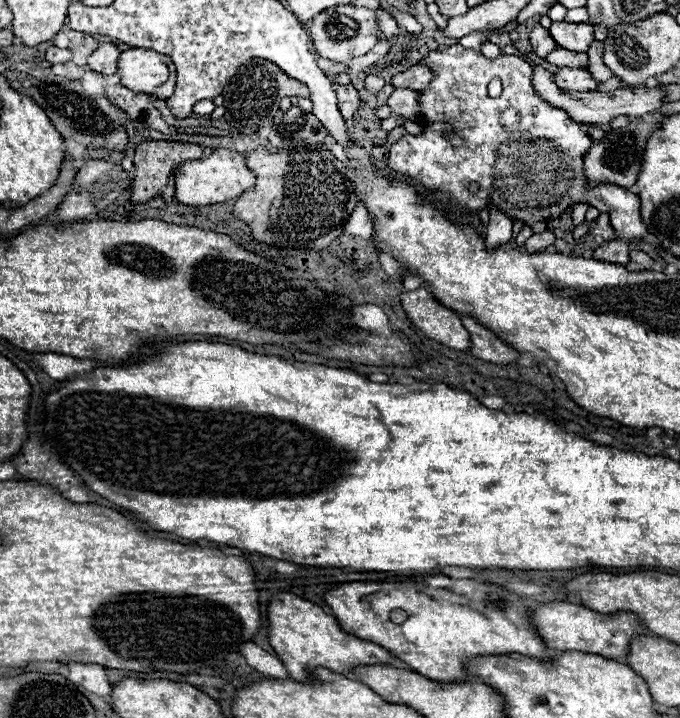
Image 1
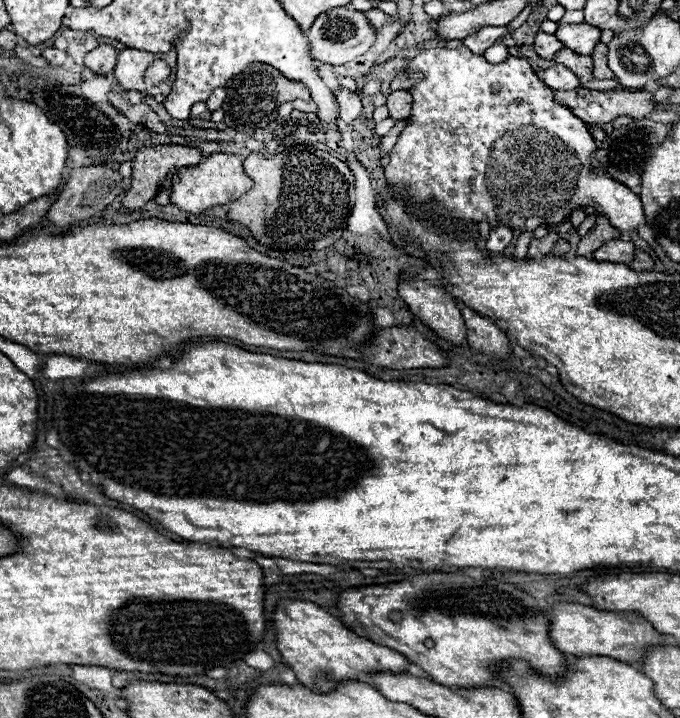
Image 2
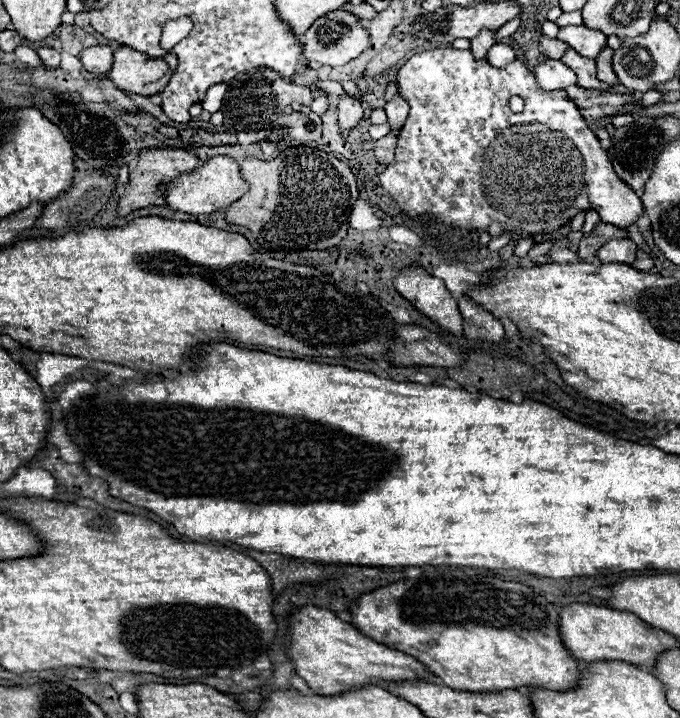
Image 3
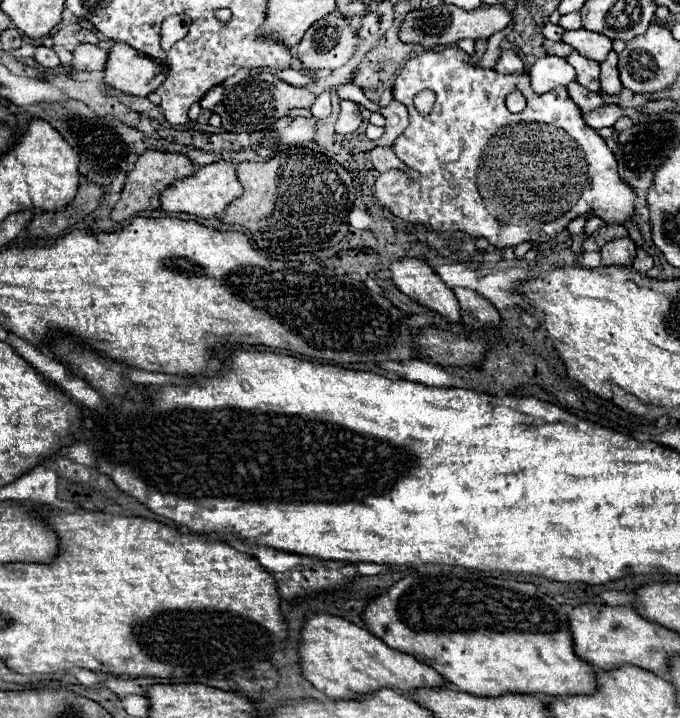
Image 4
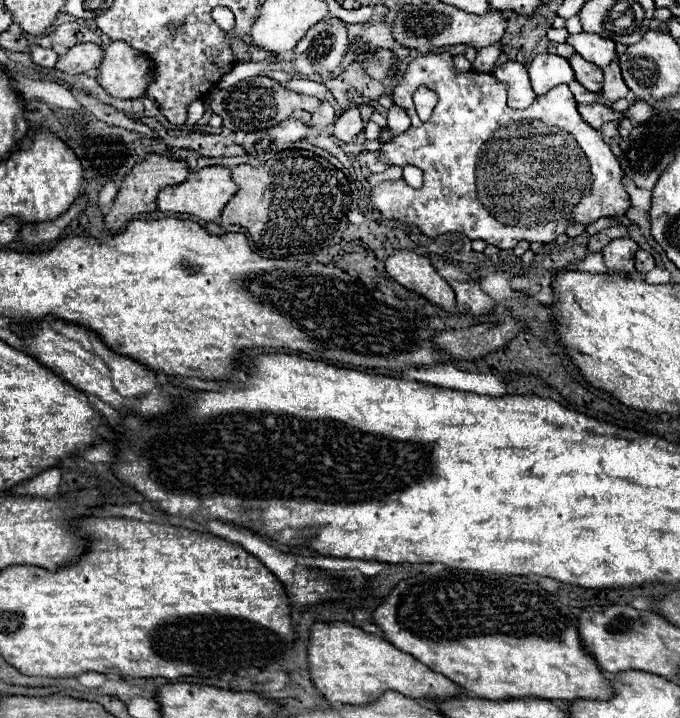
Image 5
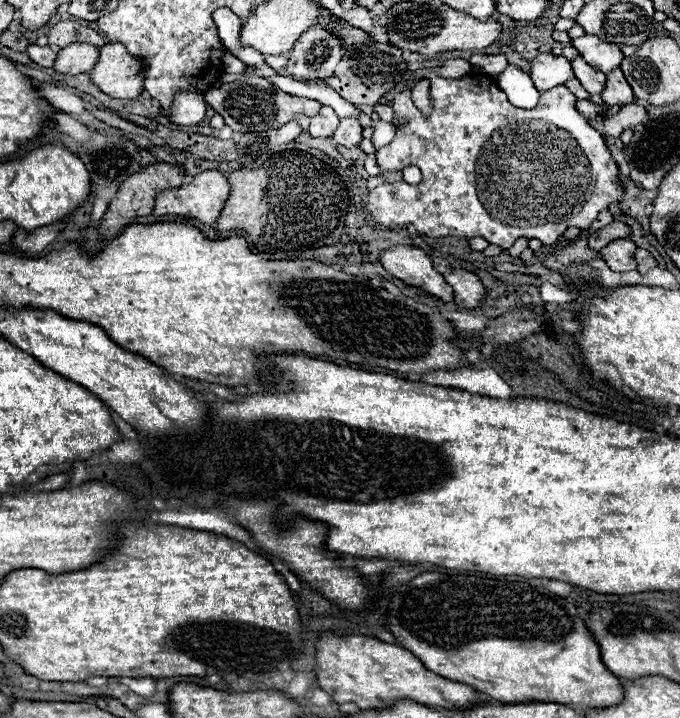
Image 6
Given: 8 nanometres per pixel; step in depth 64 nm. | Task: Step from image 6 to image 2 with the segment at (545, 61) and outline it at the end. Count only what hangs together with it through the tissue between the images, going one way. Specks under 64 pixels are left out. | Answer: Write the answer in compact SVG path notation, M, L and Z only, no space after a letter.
M554 64L552 68L544 70L544 82L552 90L576 90L576 88L580 88L578 76L562 64Z

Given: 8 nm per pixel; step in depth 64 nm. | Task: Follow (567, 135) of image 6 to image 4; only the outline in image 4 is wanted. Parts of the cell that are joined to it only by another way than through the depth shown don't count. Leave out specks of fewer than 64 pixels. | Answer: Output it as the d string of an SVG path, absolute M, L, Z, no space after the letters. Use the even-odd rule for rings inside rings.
M448 48L448 50L442 50L442 52L434 52L434 50L428 50L428 52L420 52L418 56L410 58L406 62L406 66L398 72L398 78L396 78L396 84L394 84L394 98L400 100L402 104L406 104L408 112L410 112L410 124L406 126L406 130L394 140L392 144L392 150L396 152L396 156L402 160L402 164L406 168L414 168L416 172L420 172L420 180L414 182L410 180L408 172L402 170L402 168L392 168L384 174L380 174L380 178L376 180L376 198L382 202L382 206L386 206L392 214L400 216L402 220L406 222L414 222L414 224L424 224L426 228L430 230L438 230L438 232L444 232L444 230L460 230L460 232L468 232L476 238L488 238L490 244L498 246L498 248L506 248L506 246L516 246L520 242L526 242L526 240L532 240L532 242L548 242L550 238L554 238L556 234L560 234L570 220L574 220L576 216L580 214L596 214L600 216L604 222L608 224L624 224L632 218L632 214L636 214L636 194L634 190L624 182L620 180L618 176L618 168L616 168L616 160L614 160L614 154L608 150L608 146L604 144L604 140L596 134L596 130L592 130L584 118L582 118L582 112L580 108L572 102L572 98L568 96L568 90L566 88L556 88L552 92L546 92L546 94L536 94L530 86L530 74L528 72L518 72L518 74L498 74L496 70L490 70L490 68L482 68L482 66L476 66L476 64L470 64L470 54L466 54L464 50L460 48ZM422 90L432 90L436 94L436 102L432 106L432 112L428 116L422 116L416 108L414 108L414 96ZM512 92L522 92L526 96L526 108L518 114L512 114L508 112L506 108L506 96L512 94Z

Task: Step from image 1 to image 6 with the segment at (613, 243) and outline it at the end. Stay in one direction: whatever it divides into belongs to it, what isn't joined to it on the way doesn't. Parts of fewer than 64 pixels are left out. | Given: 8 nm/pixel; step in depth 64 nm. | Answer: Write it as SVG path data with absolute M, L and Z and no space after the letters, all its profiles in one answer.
M620 238L620 240L610 242L606 248L602 248L600 256L606 260L610 270L630 272L630 270L636 270L634 252L636 252L636 244L628 238Z

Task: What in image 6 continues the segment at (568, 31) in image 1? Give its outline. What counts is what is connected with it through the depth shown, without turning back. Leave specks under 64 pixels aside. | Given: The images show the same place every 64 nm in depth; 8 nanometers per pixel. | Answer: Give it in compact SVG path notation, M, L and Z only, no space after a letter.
M584 34L576 40L572 40L570 44L582 54L582 58L590 66L598 68L604 74L608 74L612 68L620 66L620 60L624 58L624 54L620 52L620 48L616 44L604 42L598 36L592 36L592 34Z

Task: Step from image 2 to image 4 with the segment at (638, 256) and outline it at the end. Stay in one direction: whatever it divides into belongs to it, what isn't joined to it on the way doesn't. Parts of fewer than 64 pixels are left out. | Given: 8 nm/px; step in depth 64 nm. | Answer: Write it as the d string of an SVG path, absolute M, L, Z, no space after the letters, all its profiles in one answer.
M638 248L632 266L634 266L634 270L638 270L638 272L648 272L648 270L654 266L654 260L652 260L650 254L646 254L642 248Z

